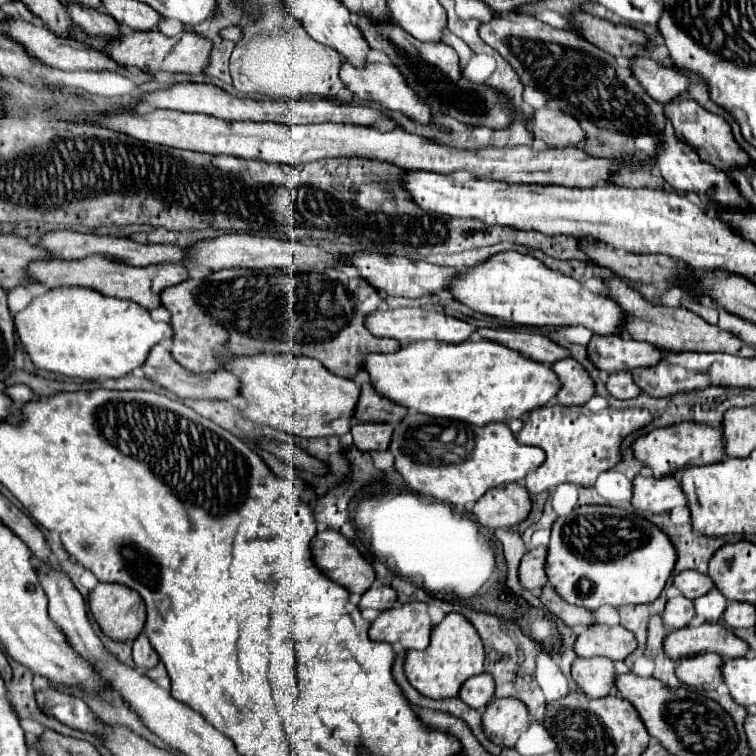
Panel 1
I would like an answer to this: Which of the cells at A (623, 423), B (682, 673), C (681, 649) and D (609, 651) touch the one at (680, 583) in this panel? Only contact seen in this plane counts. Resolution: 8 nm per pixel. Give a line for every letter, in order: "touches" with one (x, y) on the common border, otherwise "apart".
A: apart
B: apart
C: apart
D: apart

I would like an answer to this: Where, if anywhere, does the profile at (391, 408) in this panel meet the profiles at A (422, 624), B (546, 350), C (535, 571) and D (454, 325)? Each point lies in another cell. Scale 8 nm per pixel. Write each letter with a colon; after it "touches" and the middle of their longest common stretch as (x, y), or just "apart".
A: apart
B: apart
C: apart
D: apart

